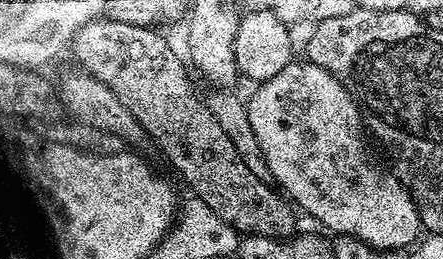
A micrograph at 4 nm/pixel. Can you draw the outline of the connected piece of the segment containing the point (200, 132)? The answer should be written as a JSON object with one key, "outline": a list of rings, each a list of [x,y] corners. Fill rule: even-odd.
{"outline":[[[109,18],[92,19],[75,34],[76,56],[84,63],[81,65],[88,72],[101,80],[105,89],[123,101],[133,112],[145,133],[153,136],[168,151],[173,166],[188,179],[189,186],[196,191],[193,193],[210,210],[216,212],[240,234],[287,237],[291,233],[288,231],[296,224],[296,216],[292,213],[293,205],[279,191],[276,193],[270,185],[263,184],[260,181],[263,179],[249,168],[245,160],[240,159],[238,150],[234,142],[230,142],[223,125],[216,121],[207,107],[202,108],[192,97],[188,74],[183,64],[168,49],[167,38],[158,31],[160,30],[155,27],[144,27]]]}

